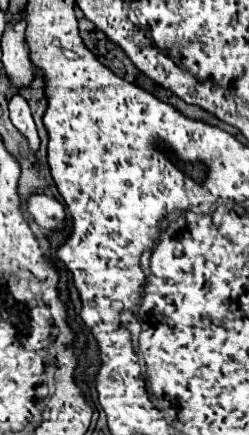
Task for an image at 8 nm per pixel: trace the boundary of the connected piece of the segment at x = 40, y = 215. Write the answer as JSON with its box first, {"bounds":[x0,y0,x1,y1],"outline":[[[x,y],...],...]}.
{"bounds":[24,195,64,229],"outline":[[[30,195],[24,201],[26,213],[42,229],[60,229],[64,227],[64,207],[54,197],[48,195]]]}

